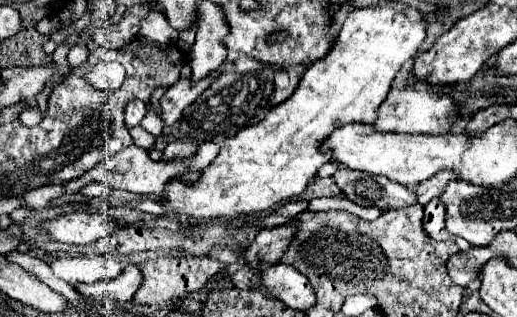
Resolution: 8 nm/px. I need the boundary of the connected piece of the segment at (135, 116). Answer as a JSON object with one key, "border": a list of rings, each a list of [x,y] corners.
{"border":[[[129,101],[125,107],[125,123],[127,127],[135,127],[141,123],[141,119],[145,117],[145,103],[143,101]]]}

